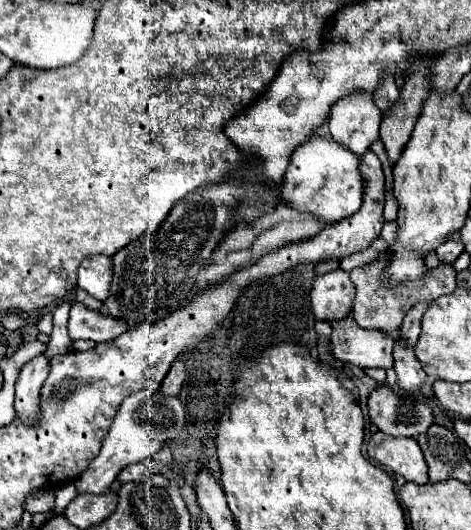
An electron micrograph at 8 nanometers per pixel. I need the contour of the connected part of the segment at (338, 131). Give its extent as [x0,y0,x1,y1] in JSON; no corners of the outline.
[328,94,382,158]

